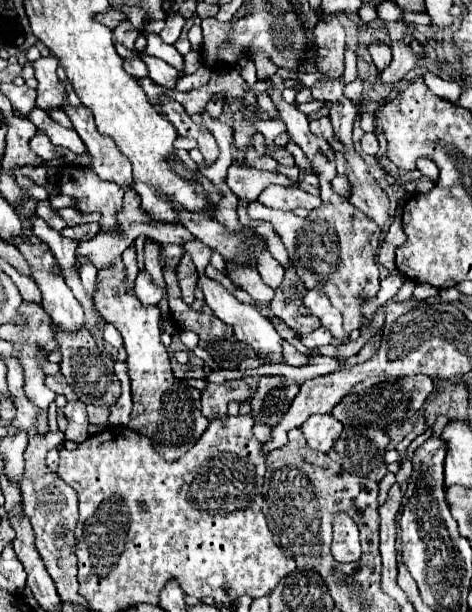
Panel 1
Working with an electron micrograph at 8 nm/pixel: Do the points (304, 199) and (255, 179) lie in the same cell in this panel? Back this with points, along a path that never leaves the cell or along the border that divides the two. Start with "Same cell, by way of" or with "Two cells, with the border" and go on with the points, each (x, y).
Two cells, with the border (257, 200), (262, 190), (269, 185), (293, 186), (296, 184)

